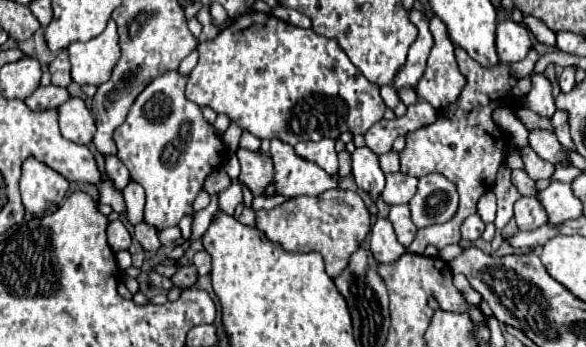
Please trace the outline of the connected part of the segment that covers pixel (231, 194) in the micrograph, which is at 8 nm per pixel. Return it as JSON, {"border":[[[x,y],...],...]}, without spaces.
{"border":[[[231,179],[231,185],[225,191],[217,193],[217,197],[219,197],[219,211],[233,215],[236,207],[243,202],[243,193],[239,180]]]}

